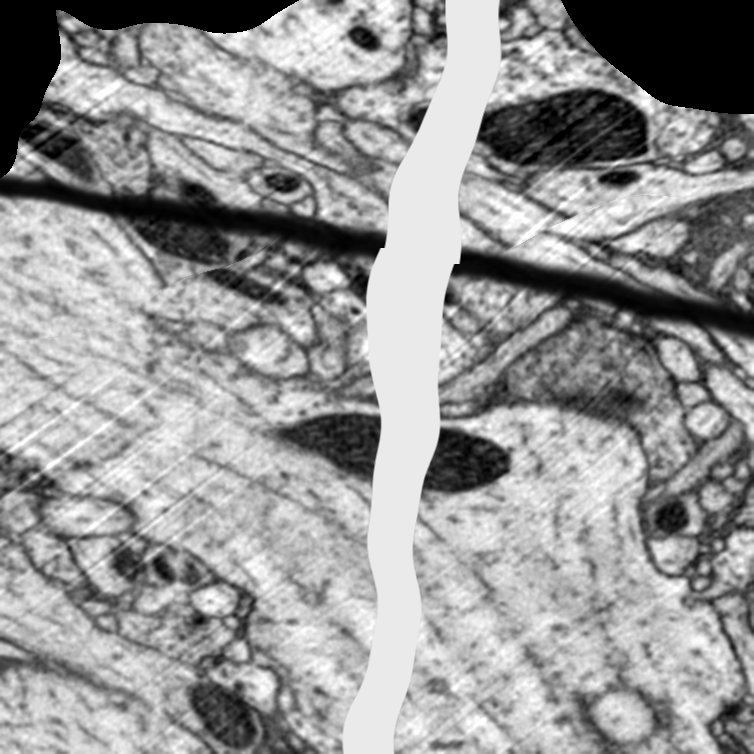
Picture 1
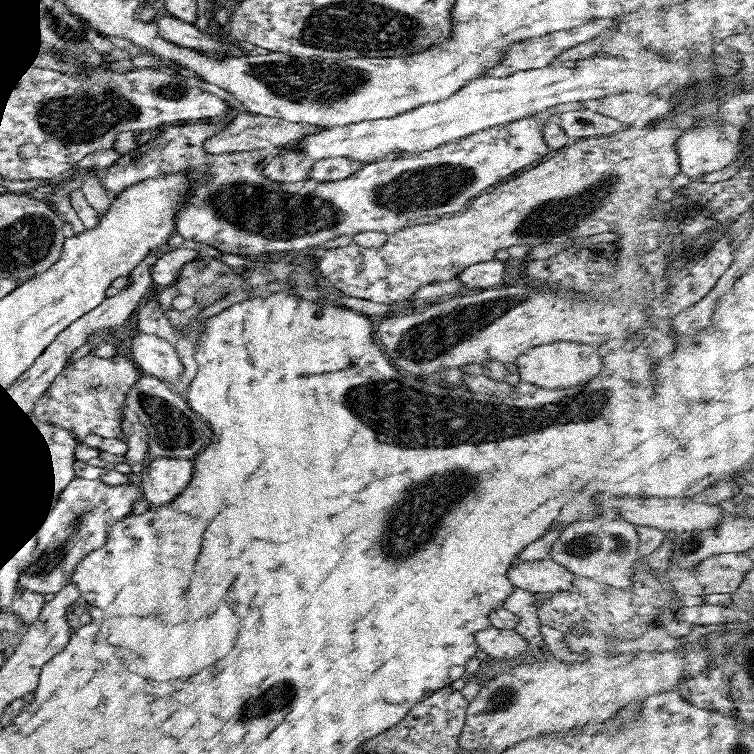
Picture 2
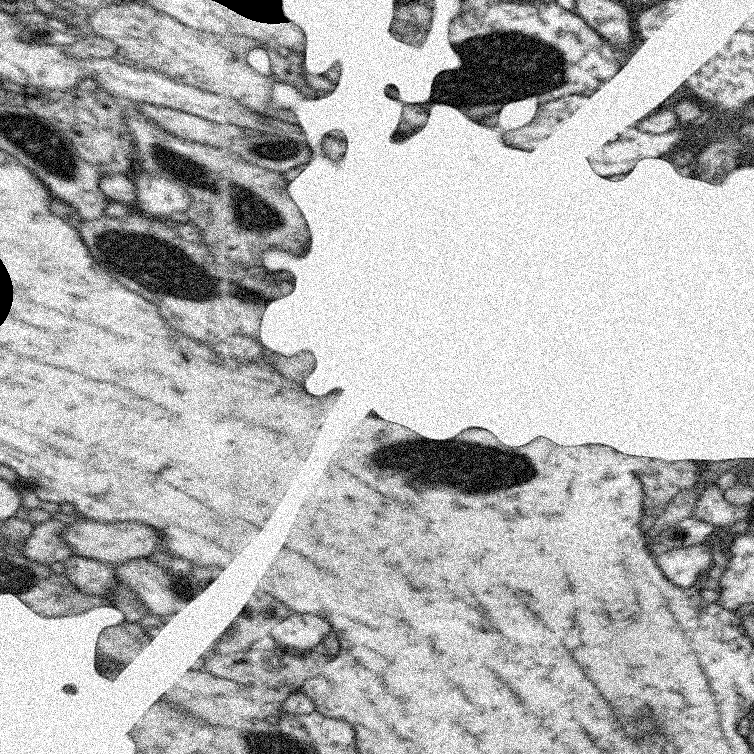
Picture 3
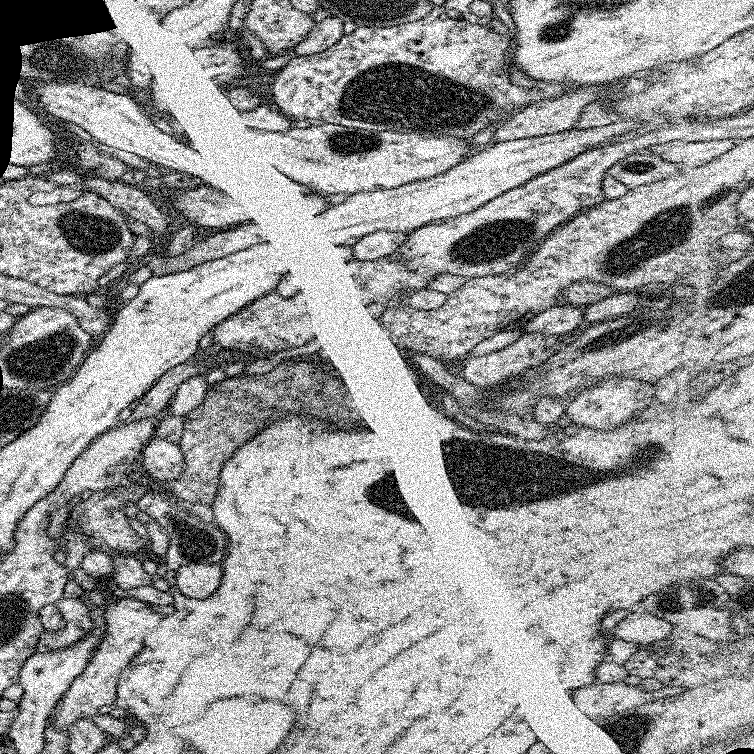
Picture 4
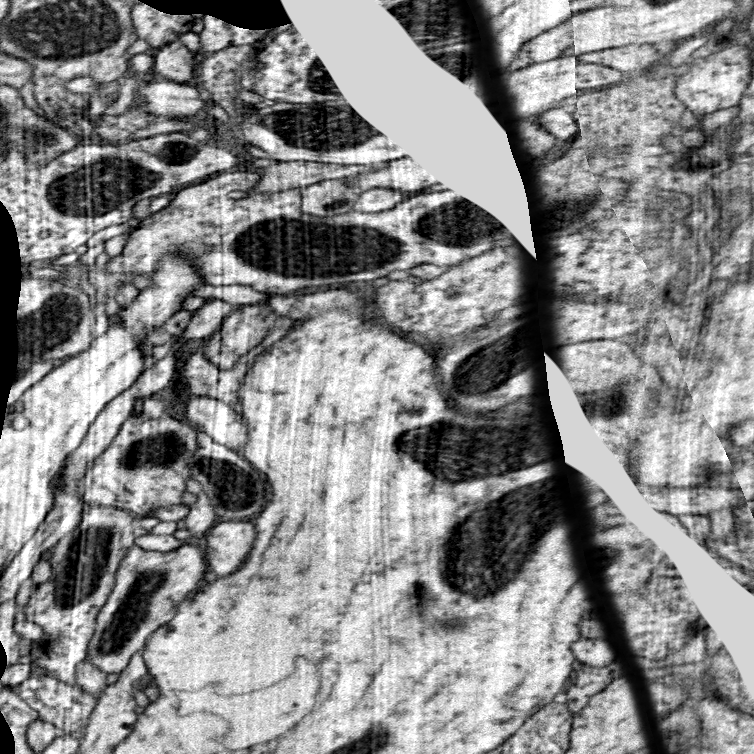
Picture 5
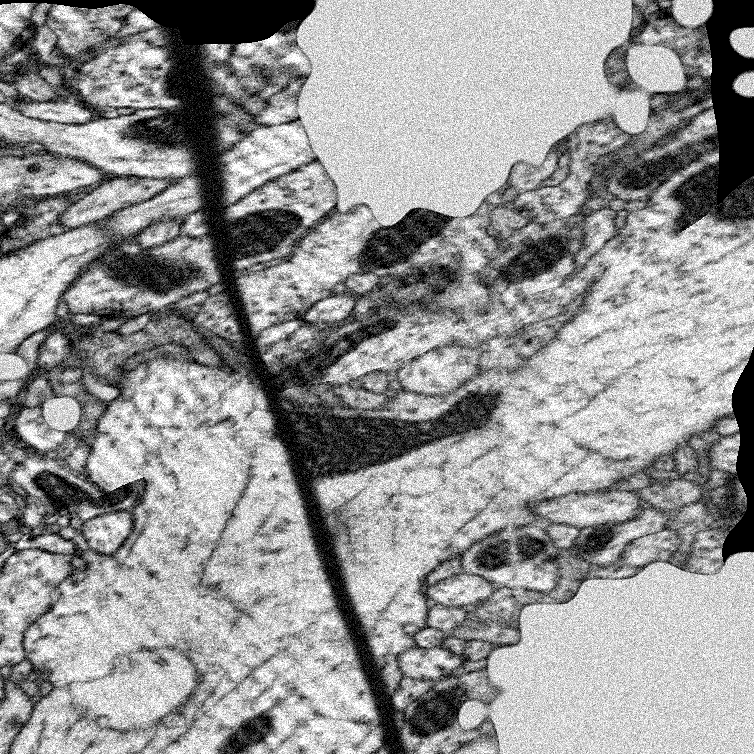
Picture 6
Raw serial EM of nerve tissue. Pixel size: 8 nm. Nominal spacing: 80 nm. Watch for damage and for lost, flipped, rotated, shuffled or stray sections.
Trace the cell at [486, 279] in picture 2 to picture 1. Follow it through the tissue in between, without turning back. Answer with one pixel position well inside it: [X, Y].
[327, 277]

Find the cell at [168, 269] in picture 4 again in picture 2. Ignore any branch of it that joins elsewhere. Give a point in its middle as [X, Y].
[246, 132]

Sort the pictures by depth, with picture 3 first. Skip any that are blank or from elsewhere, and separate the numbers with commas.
3, 1, 4, 6, 2, 5

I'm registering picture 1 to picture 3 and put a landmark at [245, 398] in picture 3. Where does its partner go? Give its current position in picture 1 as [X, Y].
[209, 376]

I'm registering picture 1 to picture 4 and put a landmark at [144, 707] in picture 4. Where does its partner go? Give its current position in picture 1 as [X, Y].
[711, 698]

